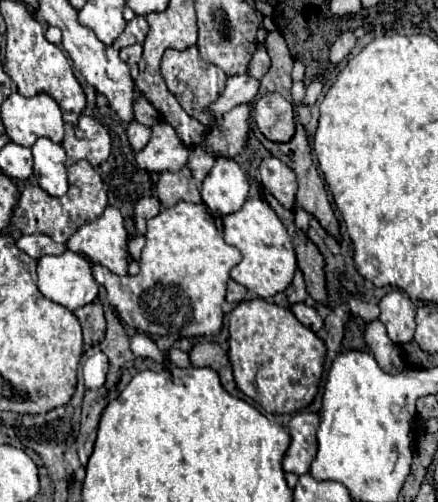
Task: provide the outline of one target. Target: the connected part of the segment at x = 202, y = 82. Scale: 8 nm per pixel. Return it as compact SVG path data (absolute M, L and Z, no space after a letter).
M188 47L184 51L168 49L162 55L160 71L162 71L162 77L164 77L164 83L166 83L168 91L180 101L182 109L188 115L196 117L200 123L204 123L208 127L214 127L214 117L210 115L210 103L214 103L214 99L222 93L222 87L226 83L226 73L220 67L202 61L200 53L198 53L198 47Z

